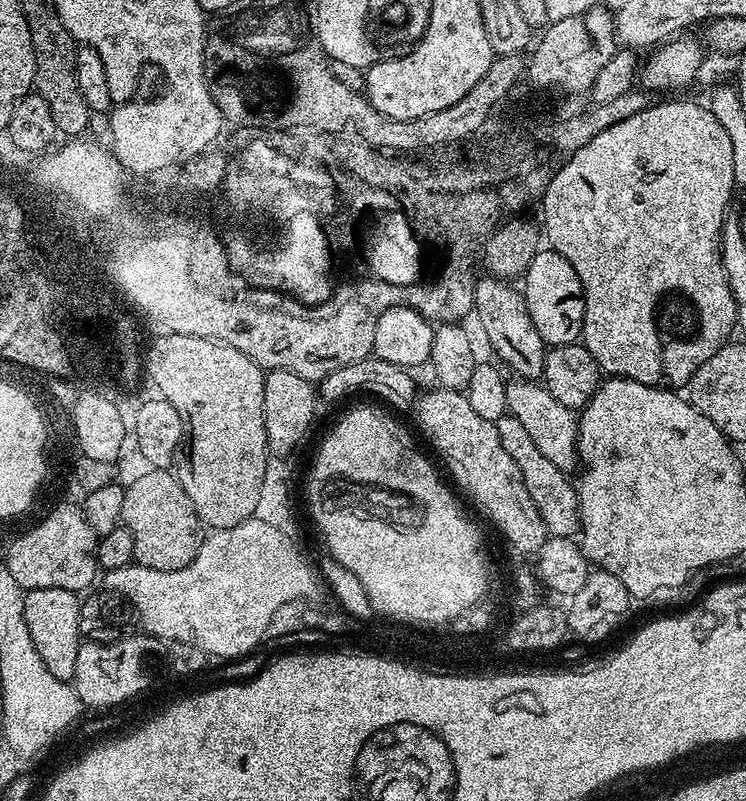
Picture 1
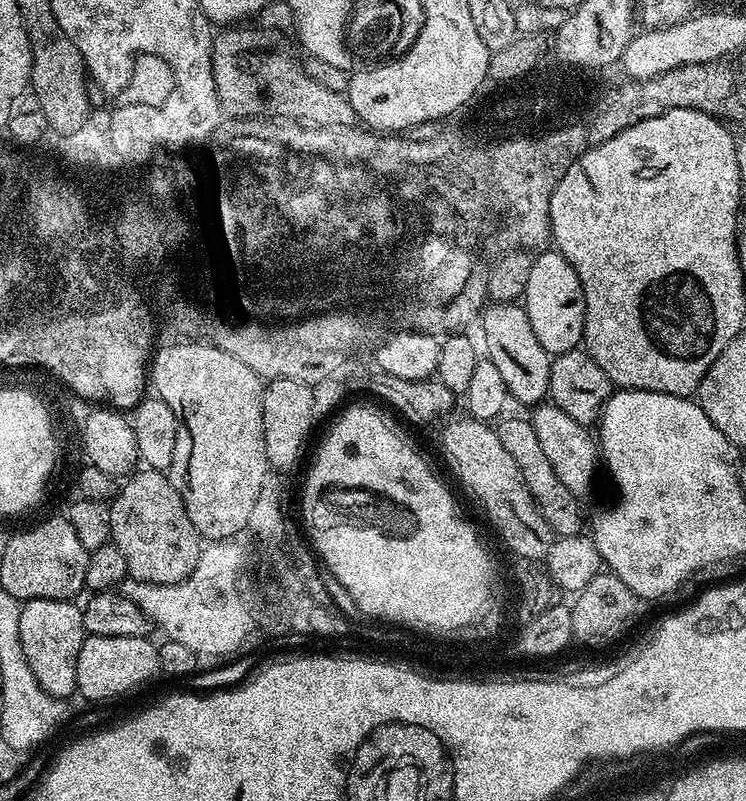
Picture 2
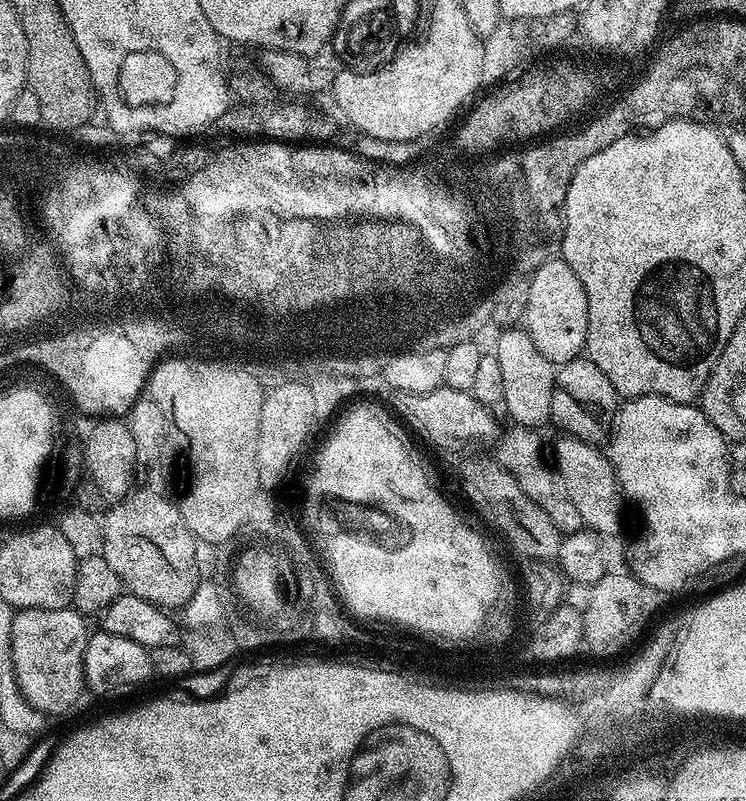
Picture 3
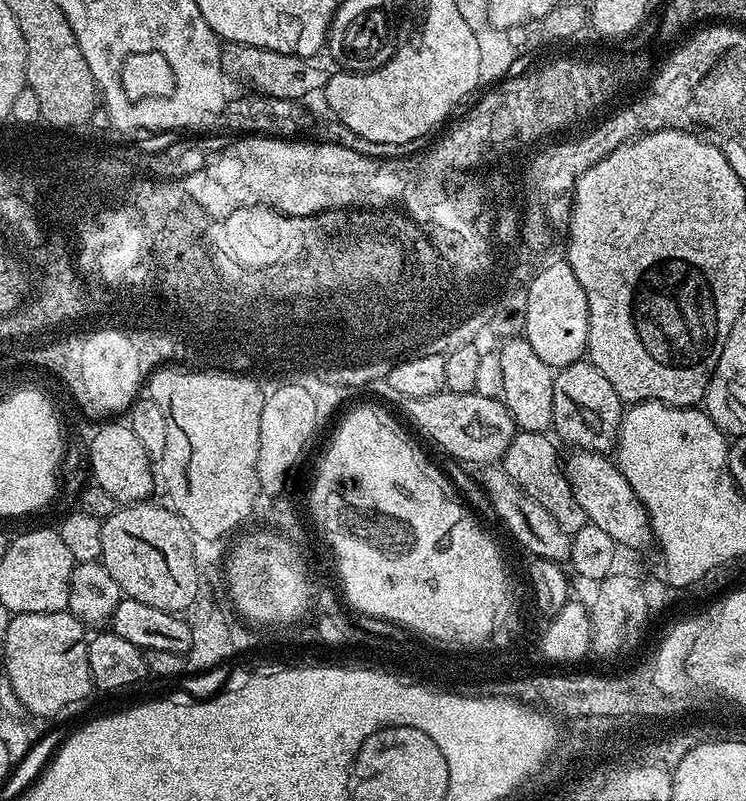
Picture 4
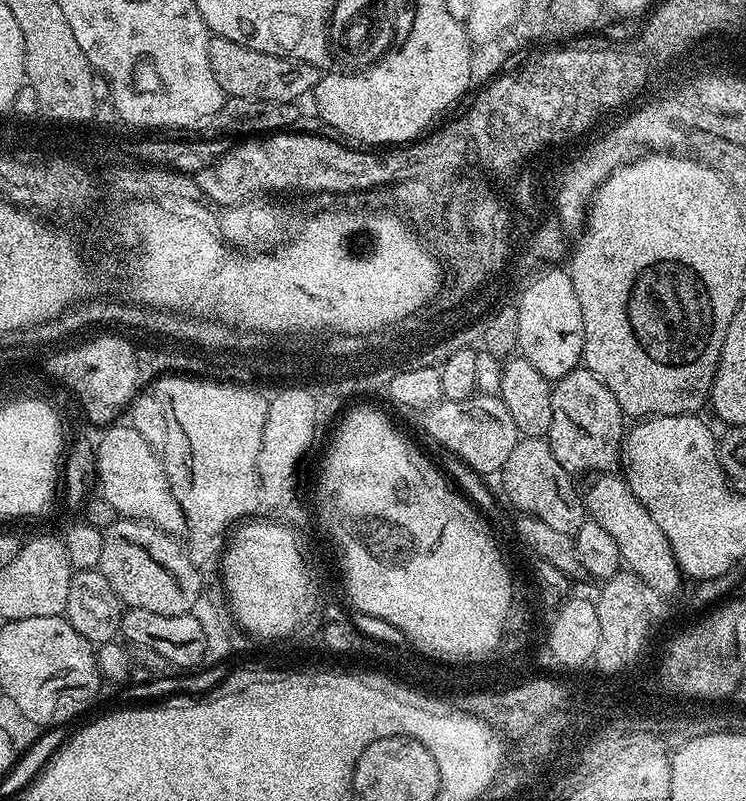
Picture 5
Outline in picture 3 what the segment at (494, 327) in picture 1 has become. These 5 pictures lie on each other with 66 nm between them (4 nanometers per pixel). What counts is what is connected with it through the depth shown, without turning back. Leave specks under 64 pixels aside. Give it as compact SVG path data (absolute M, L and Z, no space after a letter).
M523 327L508 328L497 338L494 355L502 369L502 408L513 416L511 419L515 423L524 424L528 428L539 429L540 424L549 423L556 385L556 368L539 352L538 346L534 346L534 338L530 338L530 334Z

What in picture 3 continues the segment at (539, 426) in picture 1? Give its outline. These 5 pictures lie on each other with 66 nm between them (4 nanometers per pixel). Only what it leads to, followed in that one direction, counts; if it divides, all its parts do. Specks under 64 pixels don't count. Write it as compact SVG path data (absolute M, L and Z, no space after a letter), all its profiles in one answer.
M571 434L556 444L556 472L566 485L566 494L570 494L570 502L574 502L578 514L582 514L584 528L595 530L597 533L616 532L620 528L620 511L626 505L626 497L620 491L616 480L616 472L612 469L612 461L597 445L588 444L585 440Z

